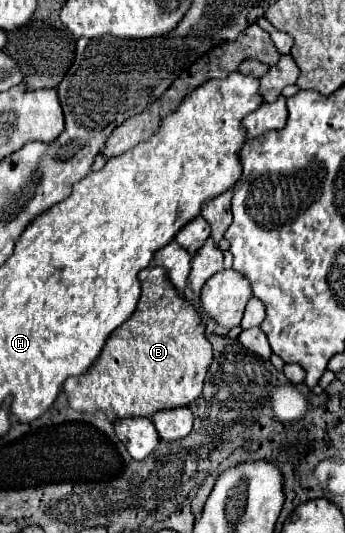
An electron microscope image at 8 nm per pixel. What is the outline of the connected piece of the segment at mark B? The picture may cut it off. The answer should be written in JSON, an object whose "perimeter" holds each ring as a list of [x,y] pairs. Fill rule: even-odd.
{"perimeter":[[[149,266],[139,272],[141,298],[139,308],[125,320],[105,342],[99,358],[83,376],[71,376],[63,384],[69,406],[81,414],[113,412],[115,418],[151,418],[155,412],[189,406],[201,396],[205,374],[211,364],[211,344],[205,338],[205,326],[195,308],[167,282],[165,270],[159,266]]]}

